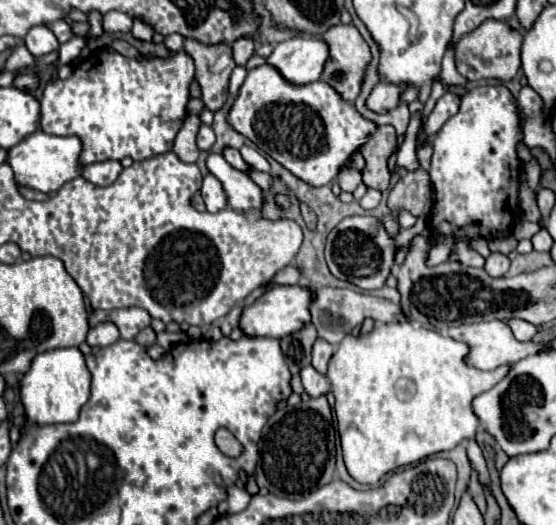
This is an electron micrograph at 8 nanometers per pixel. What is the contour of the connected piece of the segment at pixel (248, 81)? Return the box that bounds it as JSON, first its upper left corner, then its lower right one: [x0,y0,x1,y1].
[226,63,376,187]

